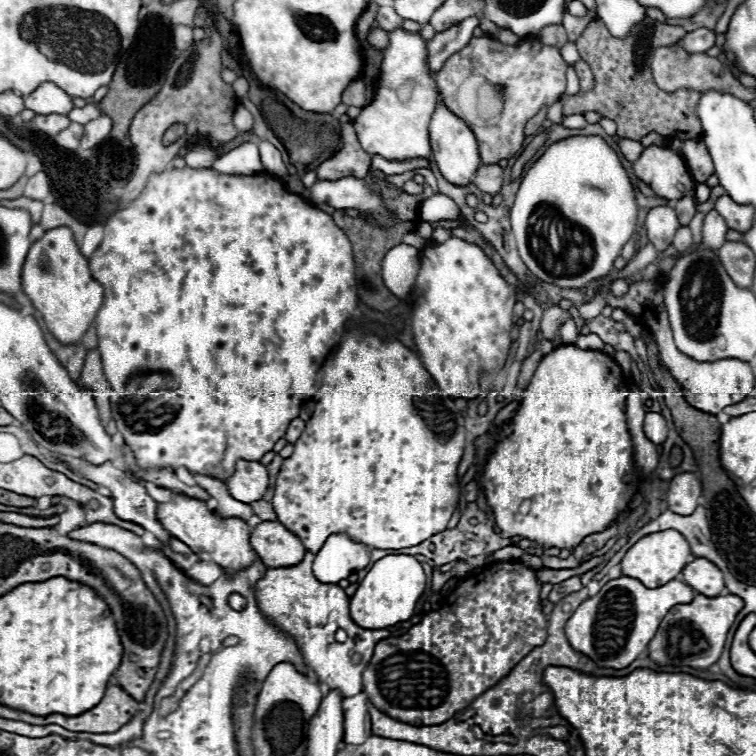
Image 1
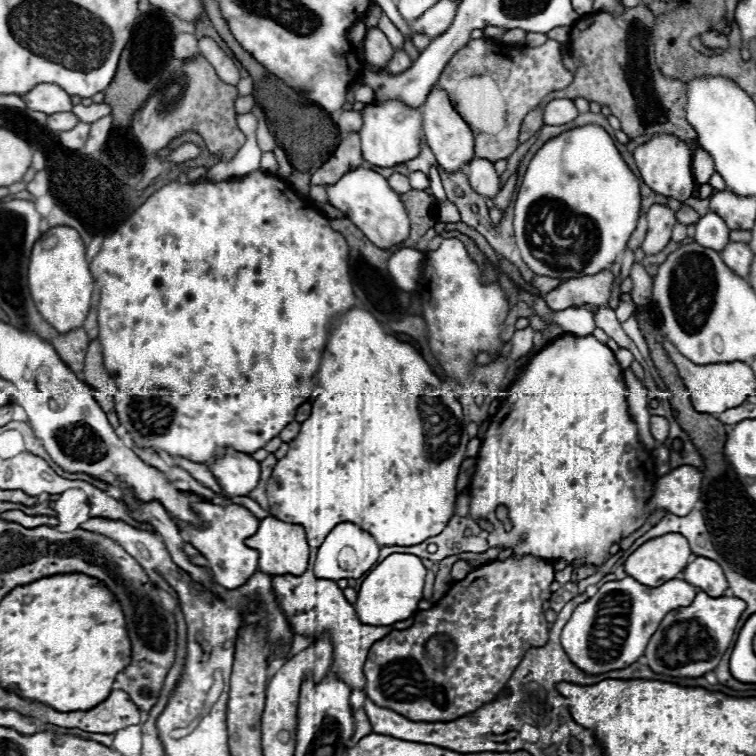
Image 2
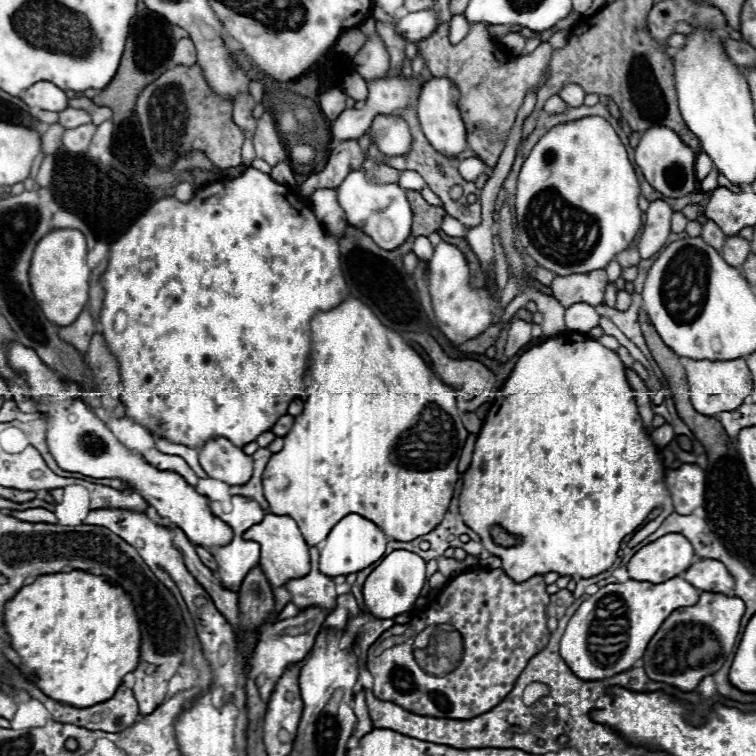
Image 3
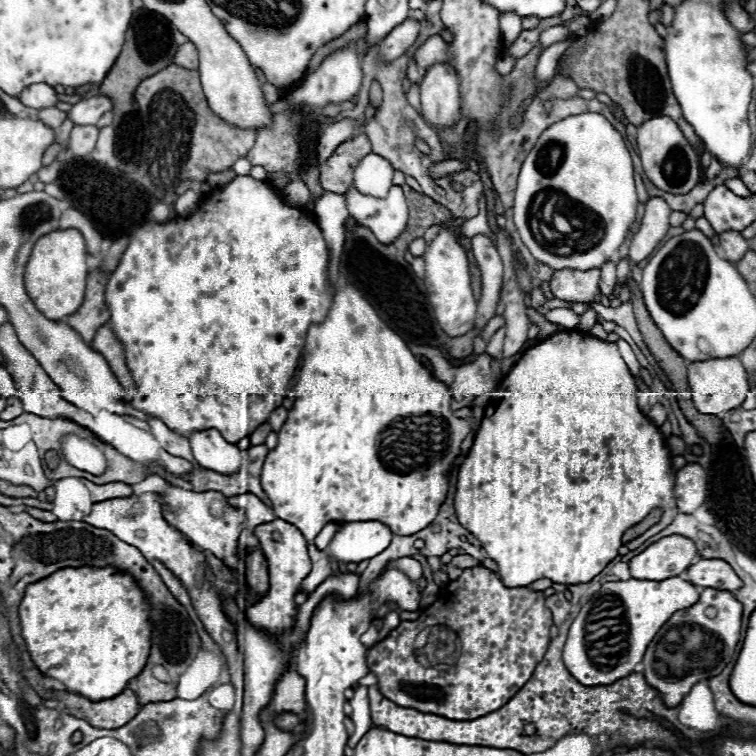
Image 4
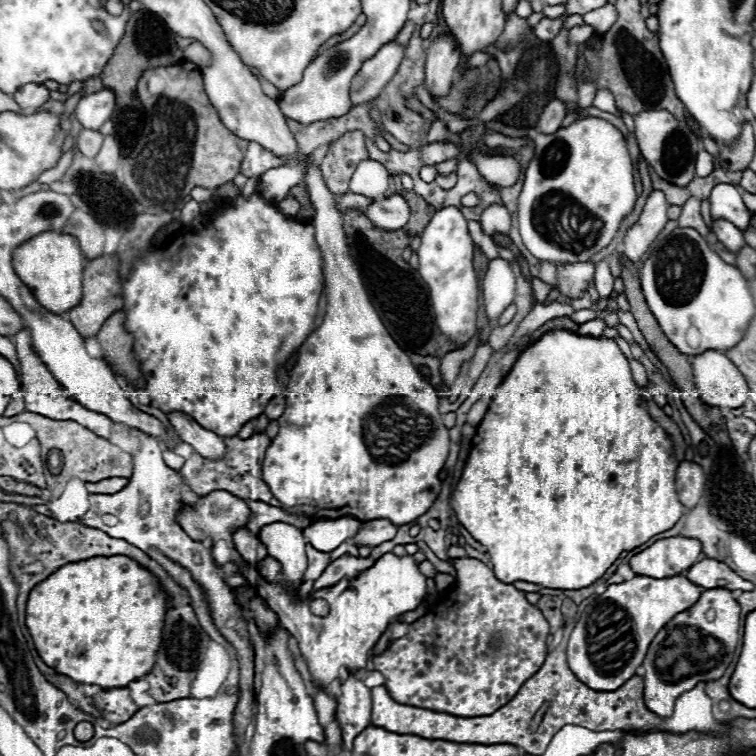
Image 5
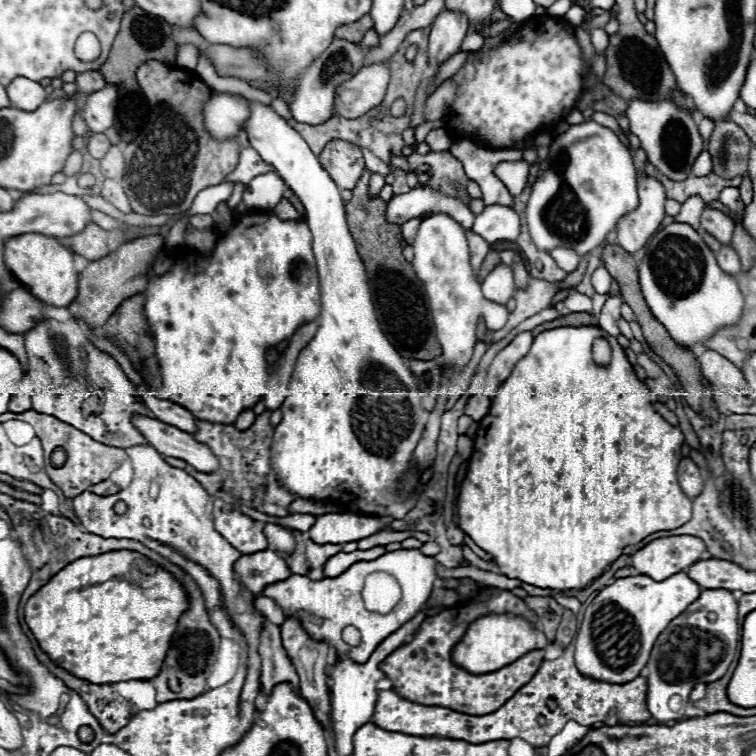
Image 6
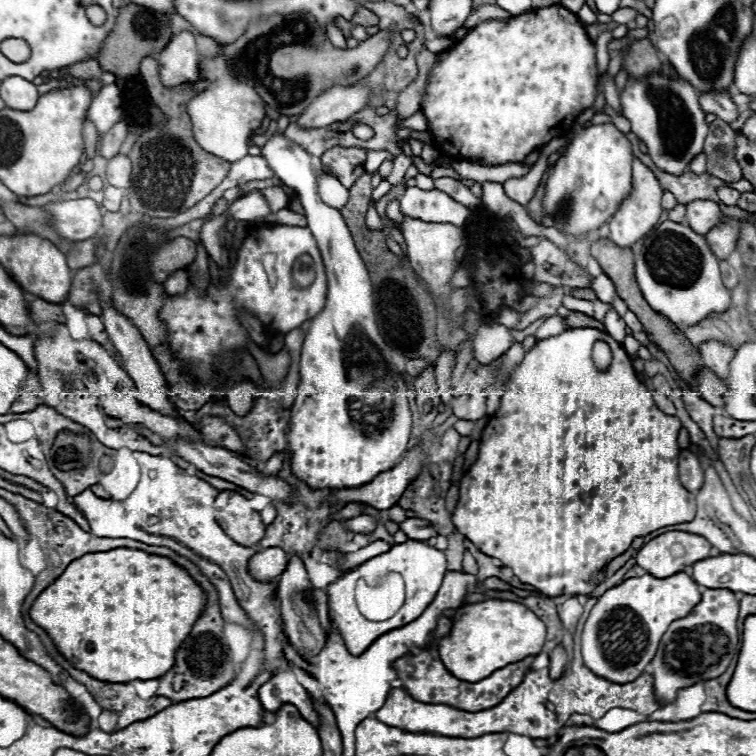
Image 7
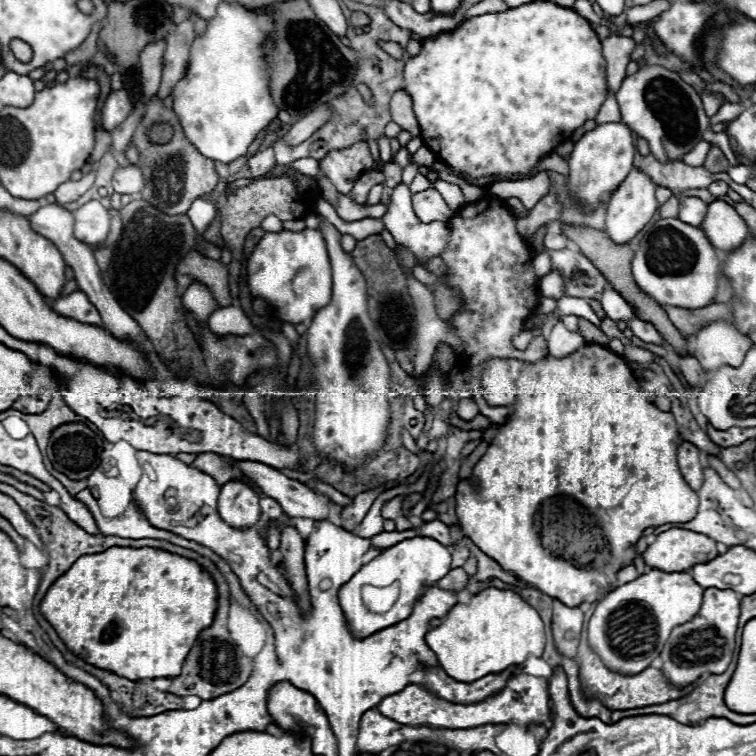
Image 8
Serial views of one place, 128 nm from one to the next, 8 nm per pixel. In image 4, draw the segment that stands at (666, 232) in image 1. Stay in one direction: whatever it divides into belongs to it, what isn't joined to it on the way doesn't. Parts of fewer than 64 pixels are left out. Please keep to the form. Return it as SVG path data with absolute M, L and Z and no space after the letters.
M654 196L646 202L646 212L642 218L640 230L630 240L628 256L616 264L618 286L622 286L626 282L626 278L630 276L632 264L638 264L640 260L648 258L652 254L652 250L658 246L658 242L664 238L666 230L670 228L670 224L668 224L670 212L672 212L670 206L658 196Z

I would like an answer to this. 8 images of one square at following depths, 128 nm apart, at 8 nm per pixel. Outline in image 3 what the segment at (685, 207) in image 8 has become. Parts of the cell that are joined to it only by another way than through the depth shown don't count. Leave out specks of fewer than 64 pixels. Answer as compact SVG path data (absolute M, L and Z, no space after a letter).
M730 236L730 238L726 238L724 246L720 248L720 254L722 254L722 258L724 258L730 266L740 268L740 266L746 262L746 256L750 254L748 240L738 238L738 236Z

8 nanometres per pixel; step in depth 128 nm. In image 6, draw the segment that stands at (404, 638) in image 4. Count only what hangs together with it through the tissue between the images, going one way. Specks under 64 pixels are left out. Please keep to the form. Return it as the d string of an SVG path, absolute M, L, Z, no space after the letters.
M508 590L496 592L482 604L468 604L464 608L448 608L436 616L430 616L422 622L420 630L408 644L394 650L380 664L380 668L386 672L386 678L392 680L394 692L410 702L418 702L426 706L442 706L456 712L472 714L472 716L482 716L482 714L490 714L498 710L508 698L512 698L512 694L516 694L516 690L520 690L520 686L532 680L532 676L536 674L536 670L540 668L544 660L544 650L532 650L520 656L516 662L488 674L470 674L458 668L450 660L452 648L458 644L458 640L462 638L464 630L468 628L472 620L490 612L512 612L512 614L528 618L530 622L536 622L536 614L526 608L522 598L510 594Z

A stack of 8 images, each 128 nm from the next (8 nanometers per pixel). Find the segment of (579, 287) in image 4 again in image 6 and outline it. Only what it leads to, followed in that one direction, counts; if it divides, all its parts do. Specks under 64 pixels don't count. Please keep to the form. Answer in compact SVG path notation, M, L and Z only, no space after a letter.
M556 246L552 250L552 256L554 260L558 262L558 266L566 272L574 272L578 268L578 262L580 262L580 256L574 252L574 250L568 250L568 248L562 248L562 246Z

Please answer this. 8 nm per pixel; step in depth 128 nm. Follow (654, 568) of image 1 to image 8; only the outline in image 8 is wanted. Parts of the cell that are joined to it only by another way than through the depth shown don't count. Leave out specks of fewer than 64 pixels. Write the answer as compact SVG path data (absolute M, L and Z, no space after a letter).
M670 528L658 534L658 538L642 554L648 566L664 572L688 570L696 564L710 562L716 556L718 548L710 536L684 528Z

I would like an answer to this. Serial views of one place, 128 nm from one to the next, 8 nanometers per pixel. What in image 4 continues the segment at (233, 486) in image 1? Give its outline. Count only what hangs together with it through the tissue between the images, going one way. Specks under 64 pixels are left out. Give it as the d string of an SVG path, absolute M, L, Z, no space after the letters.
M196 430L188 434L192 454L202 468L232 474L240 470L242 456L236 444L226 442L218 430Z

